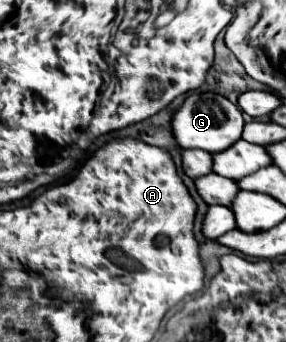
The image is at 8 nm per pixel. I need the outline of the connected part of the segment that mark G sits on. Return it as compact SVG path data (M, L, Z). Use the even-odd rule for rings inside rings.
M193 93L185 99L173 117L173 135L183 149L205 149L209 153L229 149L243 131L243 113L227 97L217 93Z

